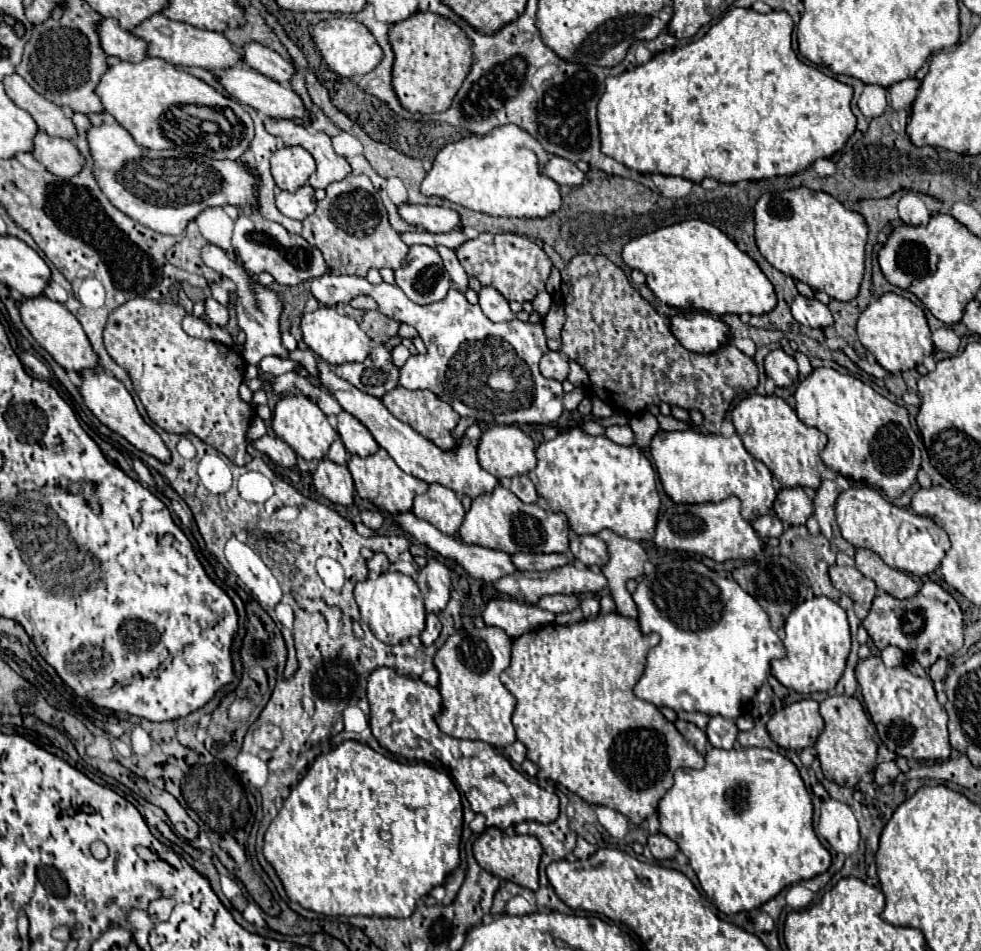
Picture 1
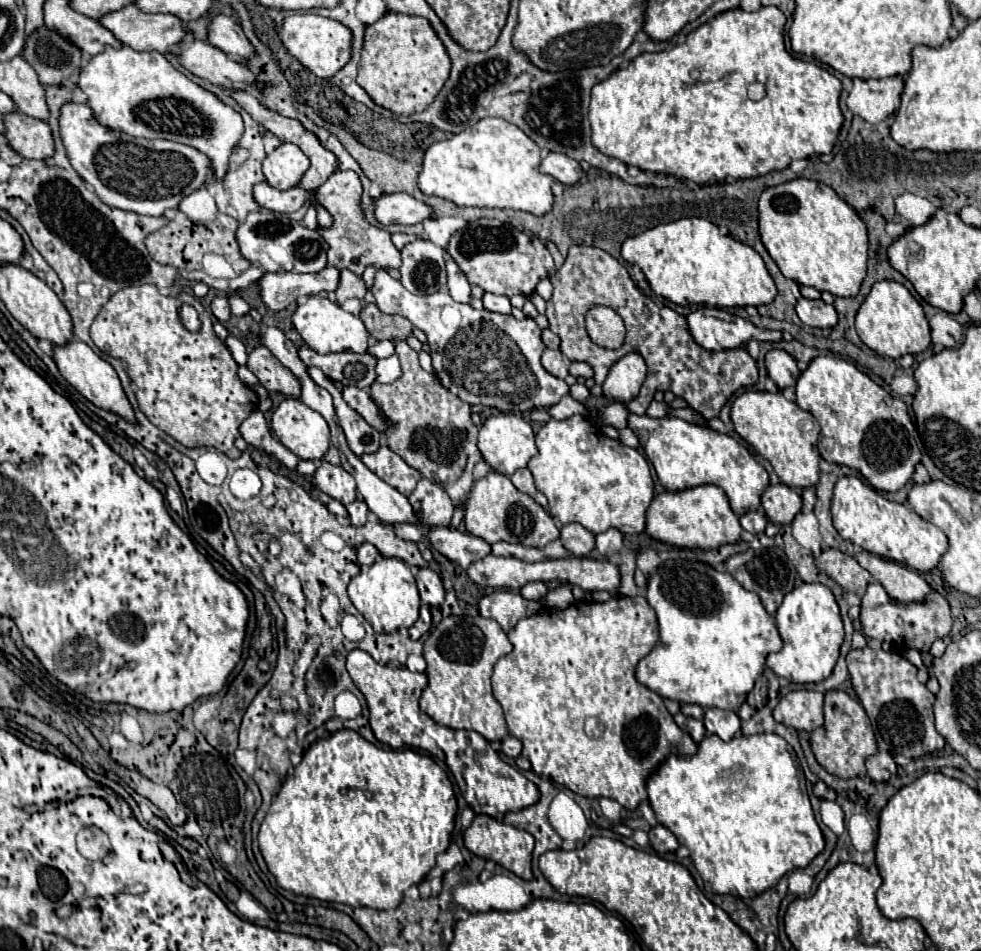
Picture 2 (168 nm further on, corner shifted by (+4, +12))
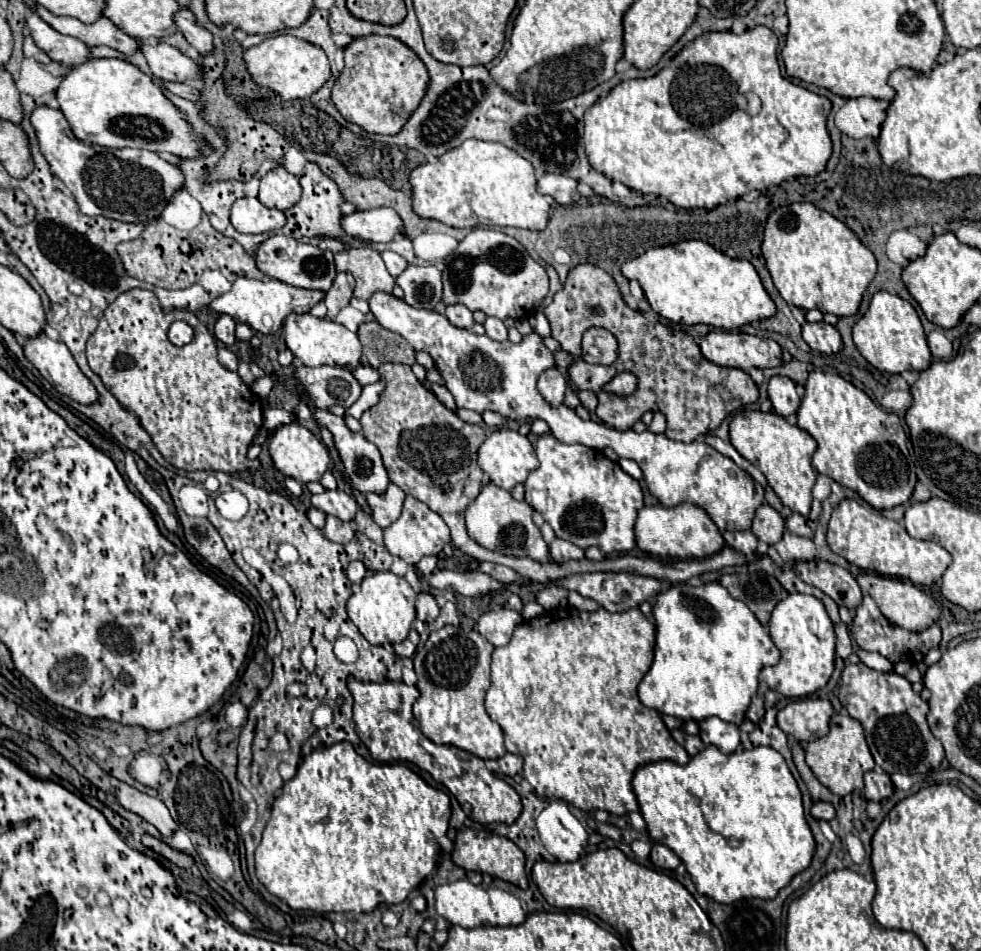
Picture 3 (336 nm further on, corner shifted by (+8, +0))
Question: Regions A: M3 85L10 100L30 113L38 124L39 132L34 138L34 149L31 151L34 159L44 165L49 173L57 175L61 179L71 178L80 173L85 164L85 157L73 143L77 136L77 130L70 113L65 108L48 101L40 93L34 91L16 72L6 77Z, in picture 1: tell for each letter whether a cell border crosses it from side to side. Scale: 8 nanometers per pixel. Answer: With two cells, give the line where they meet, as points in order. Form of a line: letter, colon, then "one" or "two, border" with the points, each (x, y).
A: two, border (39, 131), (42, 130), (48, 134), (72, 140)

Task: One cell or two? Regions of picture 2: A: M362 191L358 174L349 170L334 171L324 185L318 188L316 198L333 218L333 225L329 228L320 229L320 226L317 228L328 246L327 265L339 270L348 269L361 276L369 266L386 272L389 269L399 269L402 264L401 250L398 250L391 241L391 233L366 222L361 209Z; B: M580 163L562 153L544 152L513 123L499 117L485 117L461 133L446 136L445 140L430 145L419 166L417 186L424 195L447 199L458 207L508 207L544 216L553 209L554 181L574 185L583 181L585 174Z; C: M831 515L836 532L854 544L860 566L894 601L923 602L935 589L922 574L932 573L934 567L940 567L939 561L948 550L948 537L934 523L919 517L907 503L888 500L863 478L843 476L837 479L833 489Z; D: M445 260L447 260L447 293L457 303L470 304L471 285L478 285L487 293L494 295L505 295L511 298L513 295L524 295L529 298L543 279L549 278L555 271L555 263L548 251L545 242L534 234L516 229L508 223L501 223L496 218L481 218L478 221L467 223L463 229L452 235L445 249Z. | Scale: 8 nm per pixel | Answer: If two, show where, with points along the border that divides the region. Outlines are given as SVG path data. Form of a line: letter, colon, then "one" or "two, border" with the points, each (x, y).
A: one
B: two, border (544, 152), (541, 155), (538, 169), (542, 173), (549, 174), (554, 180)
C: two, border (857, 550), (867, 550), (905, 566), (915, 568), (921, 575)
D: two, border (445, 252), (448, 253), (470, 286)

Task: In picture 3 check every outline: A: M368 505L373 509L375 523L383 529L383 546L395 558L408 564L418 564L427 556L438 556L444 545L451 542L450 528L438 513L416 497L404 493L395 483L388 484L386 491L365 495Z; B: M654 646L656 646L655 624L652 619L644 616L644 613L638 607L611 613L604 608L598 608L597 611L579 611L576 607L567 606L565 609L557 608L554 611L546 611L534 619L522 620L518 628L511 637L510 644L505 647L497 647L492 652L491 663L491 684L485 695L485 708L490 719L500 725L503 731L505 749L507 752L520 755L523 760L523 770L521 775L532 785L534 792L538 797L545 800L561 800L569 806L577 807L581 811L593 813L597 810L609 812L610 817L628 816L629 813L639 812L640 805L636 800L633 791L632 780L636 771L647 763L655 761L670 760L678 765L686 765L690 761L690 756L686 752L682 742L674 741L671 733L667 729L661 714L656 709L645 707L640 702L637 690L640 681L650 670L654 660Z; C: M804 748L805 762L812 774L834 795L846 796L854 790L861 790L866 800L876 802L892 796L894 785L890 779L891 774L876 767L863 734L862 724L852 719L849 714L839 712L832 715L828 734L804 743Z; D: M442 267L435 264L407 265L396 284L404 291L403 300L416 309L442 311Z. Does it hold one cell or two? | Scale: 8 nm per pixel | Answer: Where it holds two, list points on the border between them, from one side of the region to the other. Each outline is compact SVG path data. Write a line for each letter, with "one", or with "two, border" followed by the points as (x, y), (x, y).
A: two, border (407, 494), (399, 515), (383, 529)
B: one
C: two, border (876, 767), (868, 770), (862, 776), (862, 790)
D: one

